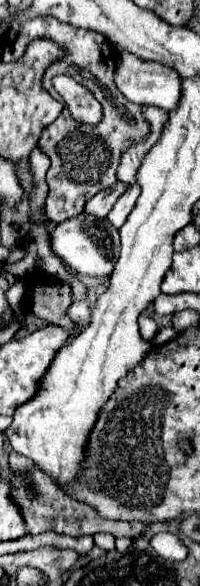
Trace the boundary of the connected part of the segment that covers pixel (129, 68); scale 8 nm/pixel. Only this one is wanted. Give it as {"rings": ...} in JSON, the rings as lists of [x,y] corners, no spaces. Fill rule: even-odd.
{"rings":[[[123,53],[121,65],[123,65],[123,71],[115,71],[115,83],[127,101],[137,105],[153,105],[165,111],[173,111],[179,105],[181,77],[179,73],[175,73],[175,69],[167,65],[159,65],[155,61],[143,61],[131,53]]]}

